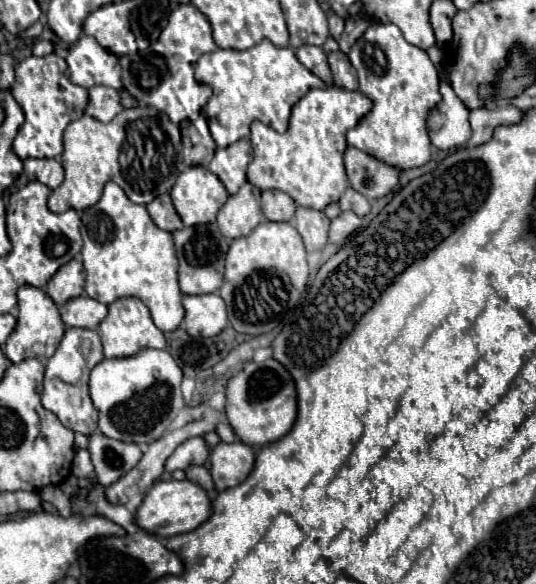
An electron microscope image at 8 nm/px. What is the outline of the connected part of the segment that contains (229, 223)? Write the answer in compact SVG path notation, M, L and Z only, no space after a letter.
M249 182L241 186L237 194L229 196L217 214L217 224L221 228L221 234L229 240L247 236L261 220L263 212Z

